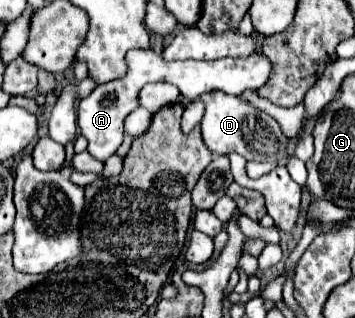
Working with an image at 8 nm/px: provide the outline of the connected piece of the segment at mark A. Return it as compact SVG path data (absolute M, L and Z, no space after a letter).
M132 49L126 55L126 63L128 63L128 71L124 77L98 85L78 105L78 125L80 125L80 133L88 139L88 153L102 163L120 147L122 135L124 135L124 129L122 129L124 117L140 107L138 93L146 83L156 83L156 81L172 83L180 89L180 93L186 99L194 101L212 89L224 91L228 95L240 95L246 89L260 89L272 73L272 63L262 53L254 53L248 59L224 57L224 59L206 63L206 61L192 61L192 59L166 61L162 59L162 55L156 55L154 49L148 49L148 51Z

